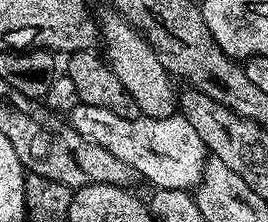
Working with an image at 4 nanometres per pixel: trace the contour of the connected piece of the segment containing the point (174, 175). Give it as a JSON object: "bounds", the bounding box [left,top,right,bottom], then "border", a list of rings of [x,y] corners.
{"bounds":[69,103,209,191],"border":[[[80,103],[72,109],[69,122],[81,137],[89,137],[89,141],[101,145],[101,149],[109,149],[113,157],[121,157],[125,165],[134,169],[136,176],[143,178],[144,175],[152,188],[191,191],[203,180],[203,165],[209,152],[201,137],[197,137],[197,129],[193,129],[182,113],[164,119],[122,119],[117,113],[109,113],[109,109]]]}

